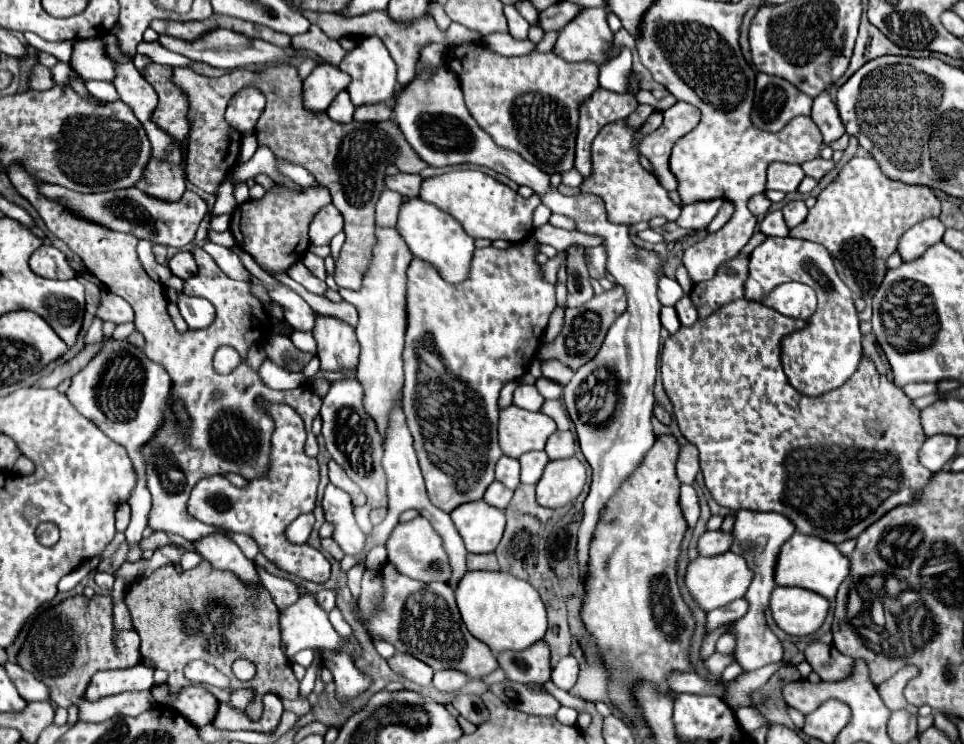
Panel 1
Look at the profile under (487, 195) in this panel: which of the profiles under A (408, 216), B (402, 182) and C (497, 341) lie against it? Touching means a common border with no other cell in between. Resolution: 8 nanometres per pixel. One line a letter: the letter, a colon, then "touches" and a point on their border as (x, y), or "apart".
A: touches (450, 215)
B: touches (420, 187)
C: touches (522, 240)

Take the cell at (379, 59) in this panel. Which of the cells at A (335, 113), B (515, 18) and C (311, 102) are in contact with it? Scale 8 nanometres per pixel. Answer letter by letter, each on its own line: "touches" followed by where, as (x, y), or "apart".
A: touches (350, 98)
B: apart
C: touches (348, 75)

